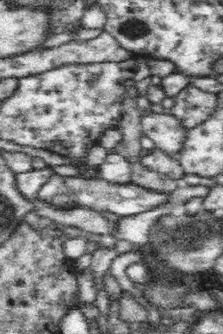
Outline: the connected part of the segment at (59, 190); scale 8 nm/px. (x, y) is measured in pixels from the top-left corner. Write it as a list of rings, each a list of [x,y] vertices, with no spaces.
[[[52,174],[51,178],[40,188],[38,200],[44,200],[54,207],[80,205],[102,213],[110,211],[118,216],[128,217],[142,214],[142,212],[150,212],[158,206],[168,204],[168,200],[171,200],[171,194],[168,192],[153,192],[134,184],[112,184],[102,178],[86,181],[78,179],[76,176],[68,177]]]

